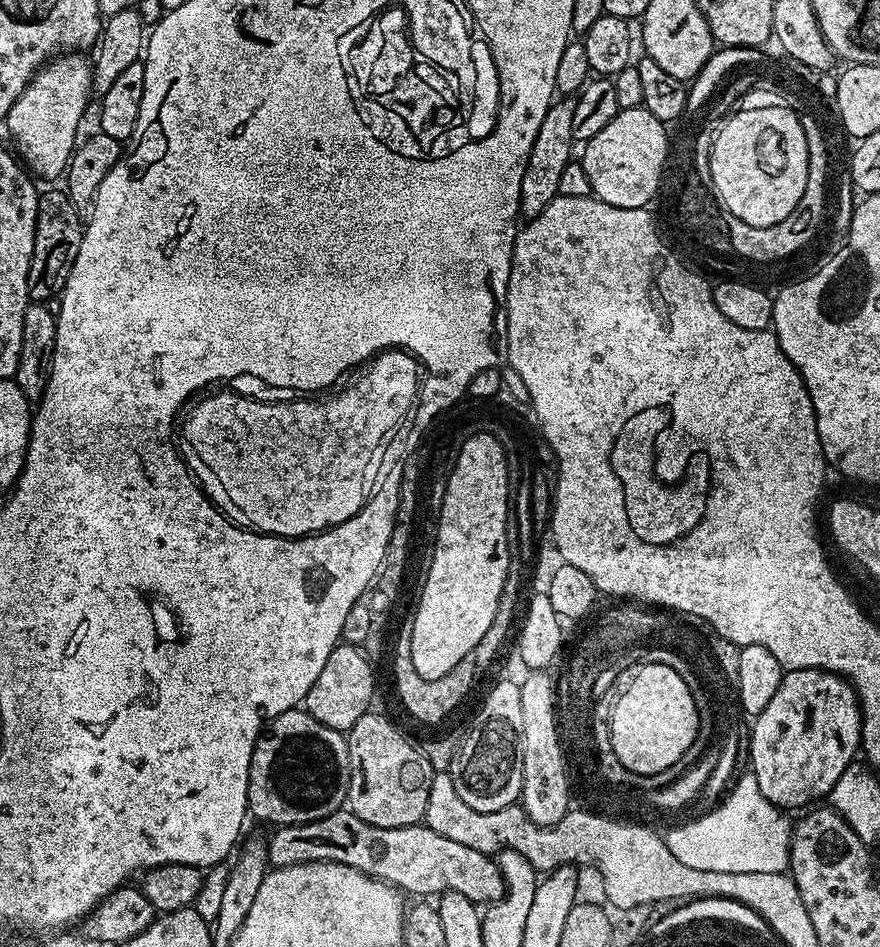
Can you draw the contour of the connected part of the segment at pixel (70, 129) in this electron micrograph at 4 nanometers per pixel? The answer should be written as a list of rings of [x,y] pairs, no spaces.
[[[70,54],[64,60],[57,59],[37,72],[36,77],[32,79],[28,89],[18,98],[15,106],[9,110],[6,117],[8,123],[8,132],[12,135],[11,143],[16,143],[15,151],[22,161],[23,167],[27,169],[33,177],[44,180],[56,180],[65,175],[68,160],[75,152],[78,143],[78,137],[82,132],[82,121],[84,111],[90,106],[90,64],[84,61],[80,54]]]

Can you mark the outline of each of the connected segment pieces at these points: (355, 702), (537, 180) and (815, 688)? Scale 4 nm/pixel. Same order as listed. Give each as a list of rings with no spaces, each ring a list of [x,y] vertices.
[[[337,643],[330,655],[325,656],[322,670],[316,673],[314,686],[302,698],[303,711],[308,712],[322,726],[330,726],[334,730],[347,733],[349,728],[369,711],[372,691],[376,688],[376,680],[372,677],[372,668],[357,645]]]
[[[557,99],[546,110],[546,118],[542,118],[542,126],[538,126],[538,138],[534,138],[534,146],[528,155],[526,170],[522,174],[522,186],[520,187],[520,216],[531,218],[542,214],[553,198],[560,195],[558,181],[562,179],[562,170],[573,159],[572,144],[572,119],[574,118],[575,99]]]
[[[794,668],[785,671],[770,706],[751,721],[750,771],[758,778],[758,790],[781,810],[811,805],[819,796],[827,797],[833,786],[842,778],[848,764],[857,759],[860,739],[860,702],[856,690],[835,672],[823,672],[820,668]]]

